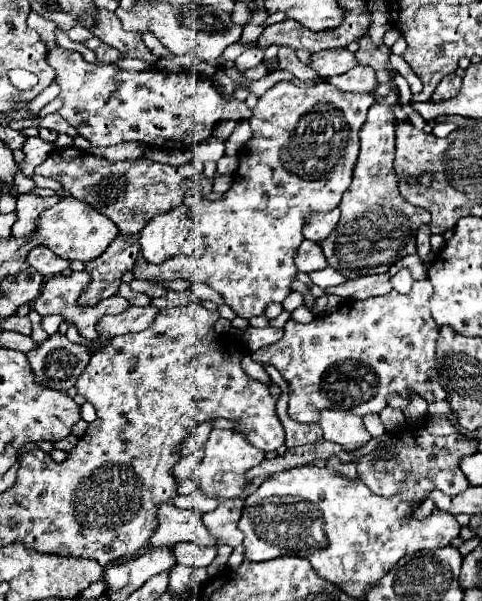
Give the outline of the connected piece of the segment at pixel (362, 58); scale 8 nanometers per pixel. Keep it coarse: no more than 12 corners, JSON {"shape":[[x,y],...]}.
{"shape":[[359,39],[357,61],[375,69],[377,83],[393,83],[391,47]]}

